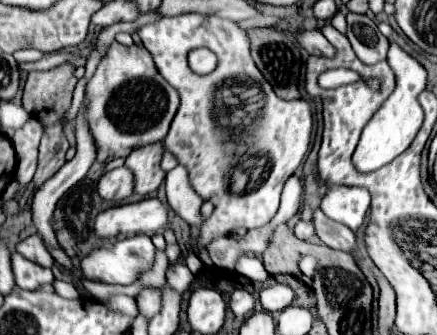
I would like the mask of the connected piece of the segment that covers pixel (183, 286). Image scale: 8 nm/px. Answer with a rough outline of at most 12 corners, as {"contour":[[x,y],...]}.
{"contour":[[173,264],[167,270],[167,286],[181,294],[193,282],[185,264]]}

